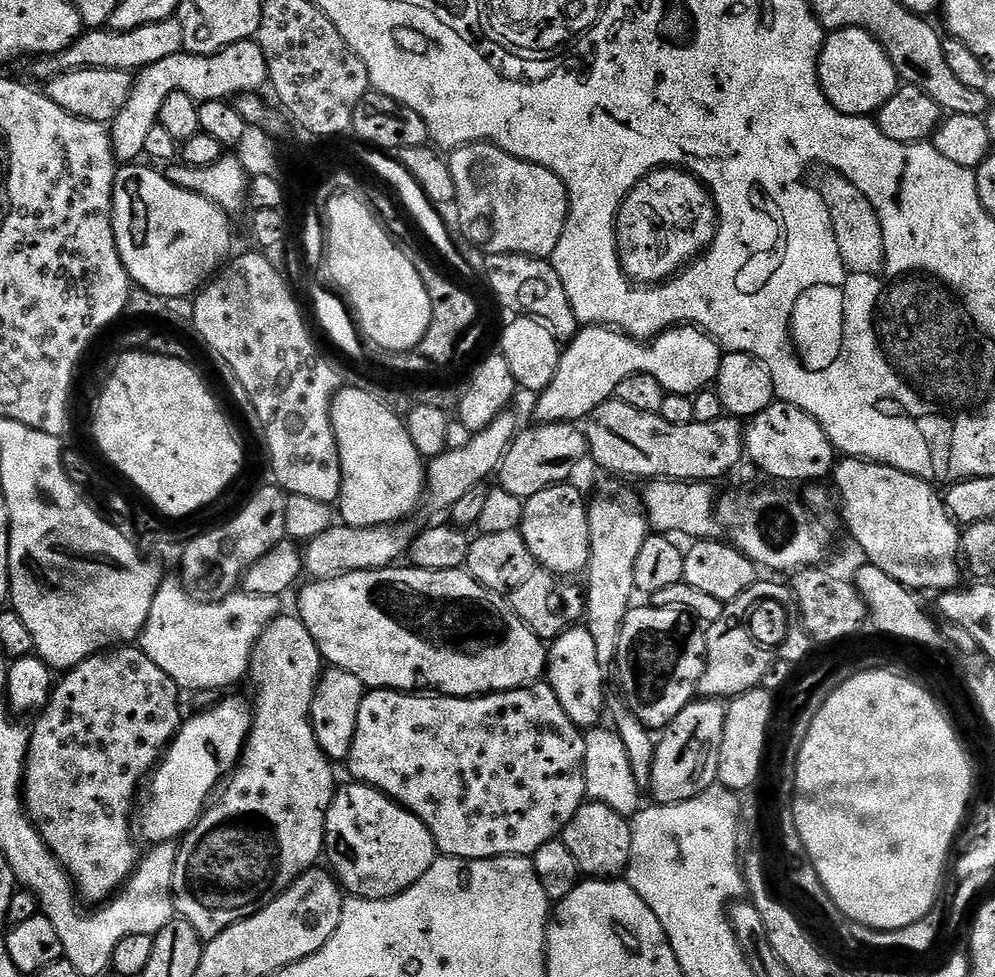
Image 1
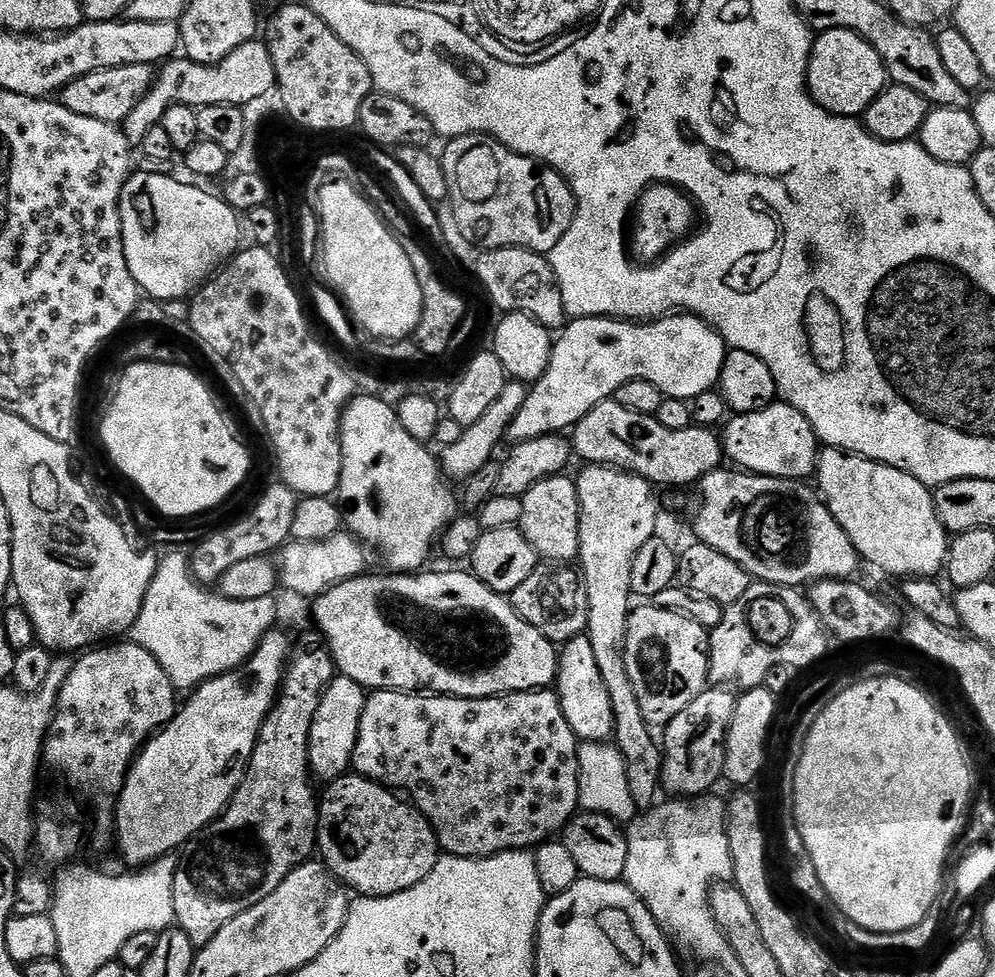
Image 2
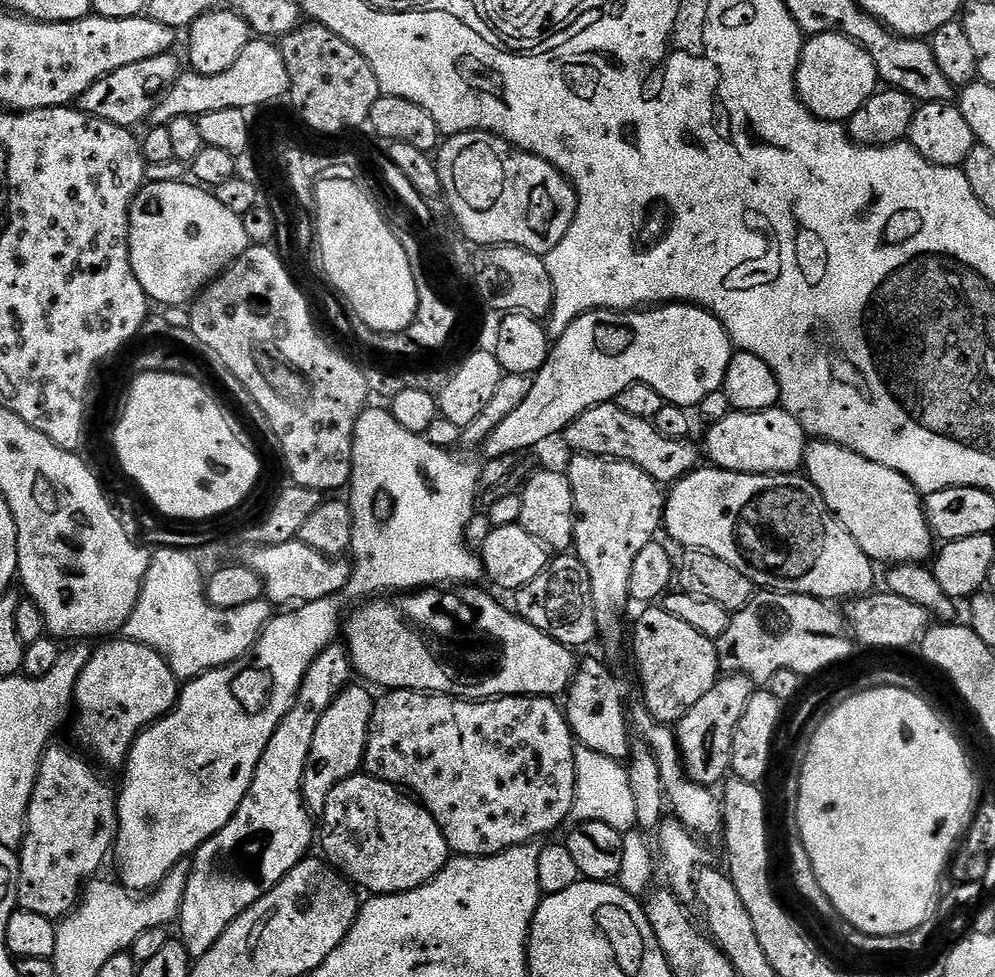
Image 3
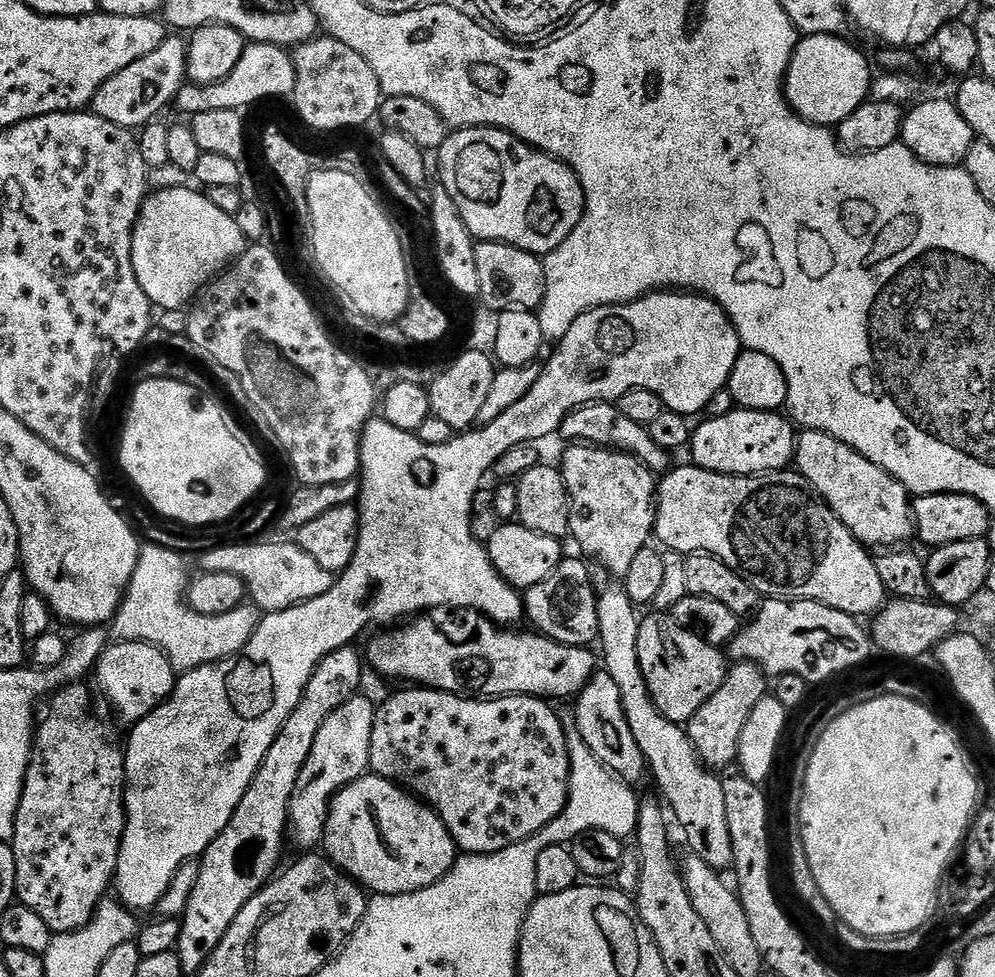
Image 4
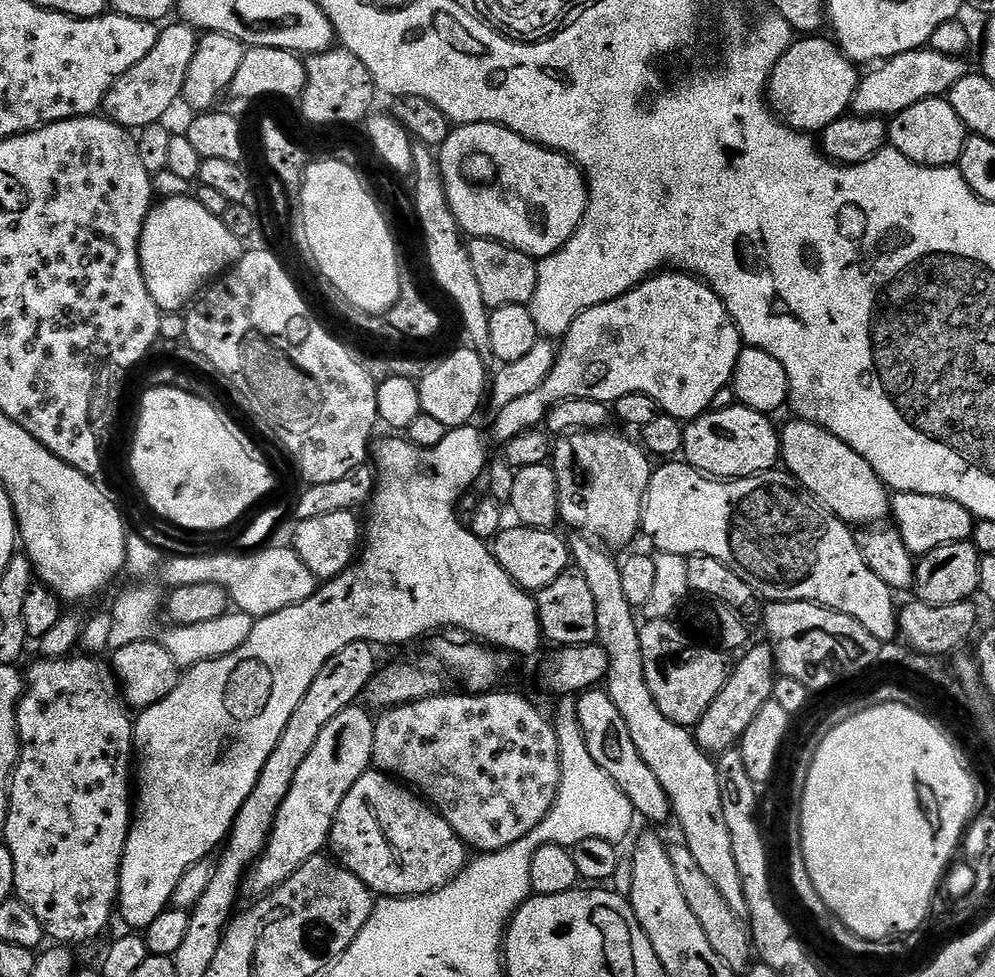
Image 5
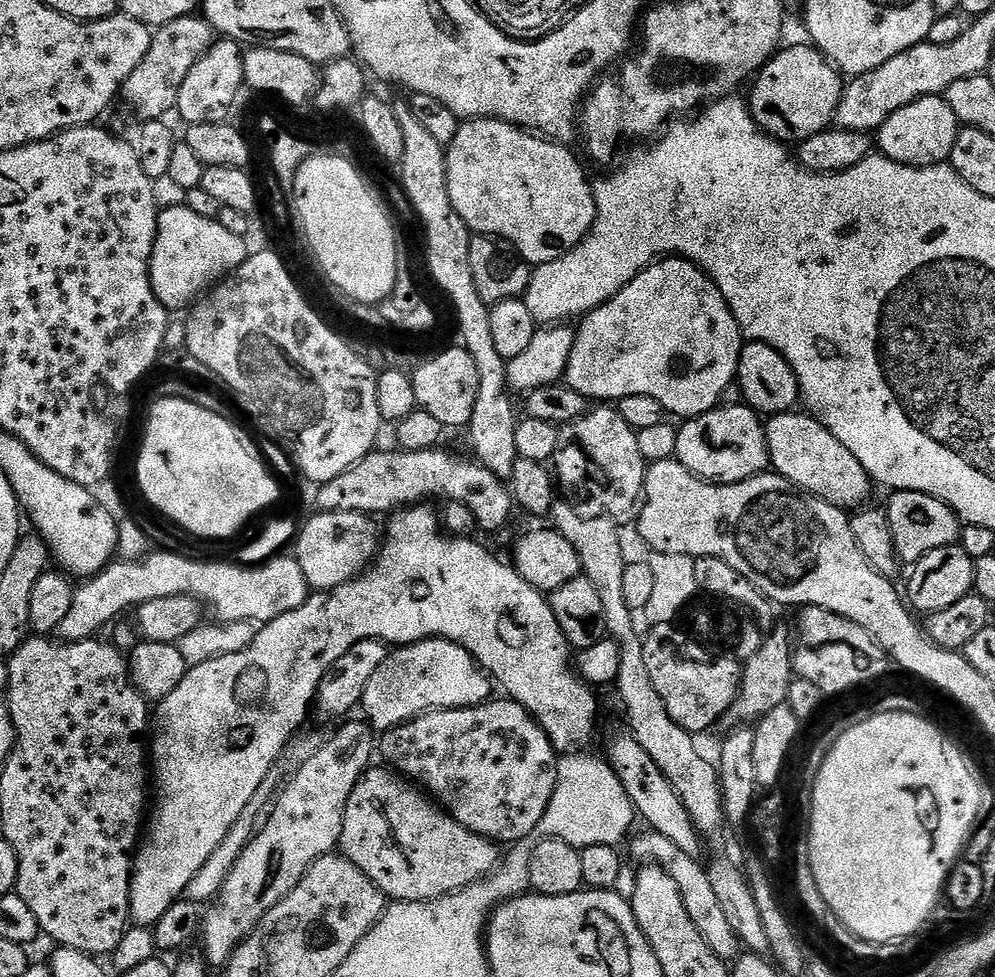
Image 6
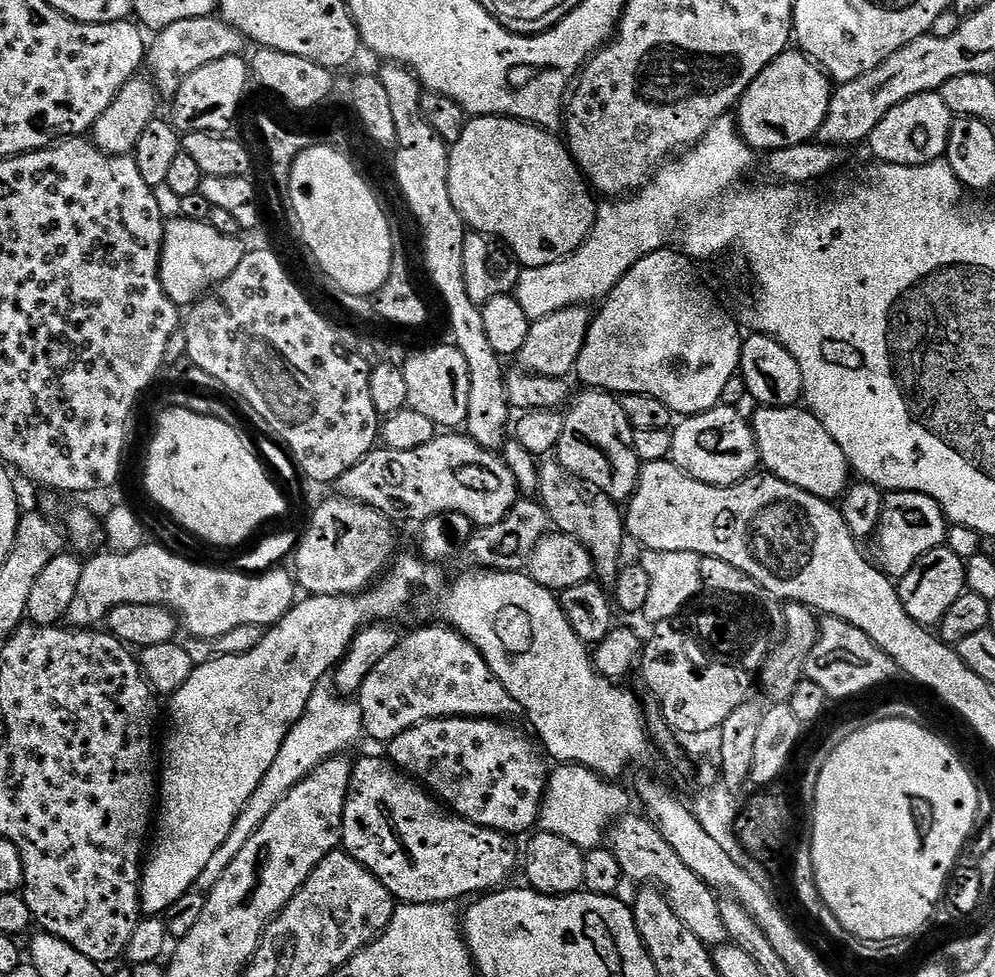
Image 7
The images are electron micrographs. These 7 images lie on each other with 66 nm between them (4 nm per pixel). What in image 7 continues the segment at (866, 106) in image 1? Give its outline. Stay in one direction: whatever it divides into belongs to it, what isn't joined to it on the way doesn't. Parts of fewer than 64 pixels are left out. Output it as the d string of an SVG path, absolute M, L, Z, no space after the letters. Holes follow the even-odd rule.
M789 50L778 54L754 82L742 94L738 105L738 132L744 137L752 149L767 154L779 148L789 148L799 144L807 144L819 133L822 122L826 118L826 110L830 110L830 98L834 91L833 81L827 72L810 56L799 50Z

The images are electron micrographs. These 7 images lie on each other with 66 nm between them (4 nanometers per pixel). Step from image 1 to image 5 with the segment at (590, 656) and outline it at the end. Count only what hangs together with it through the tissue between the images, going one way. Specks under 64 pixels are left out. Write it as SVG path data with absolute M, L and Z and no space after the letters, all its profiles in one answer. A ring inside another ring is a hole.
M589 690L578 699L578 722L582 726L582 734L590 756L617 783L633 804L636 814L660 824L671 817L672 804L668 800L662 782L654 775L654 770L646 766L642 754L638 754L638 746L634 746L634 738L630 738L630 730L626 726L622 714L618 714L618 706L614 706L611 697L604 690Z

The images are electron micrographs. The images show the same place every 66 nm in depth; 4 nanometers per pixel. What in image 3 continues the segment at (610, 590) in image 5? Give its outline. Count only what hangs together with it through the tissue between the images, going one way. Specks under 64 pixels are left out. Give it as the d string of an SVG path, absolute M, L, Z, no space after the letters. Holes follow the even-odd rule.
M636 702L630 708L630 724L635 735L654 750L654 758L658 760L658 770L662 772L662 786L670 812L676 820L680 821L692 836L705 838L704 836L719 837L724 830L724 809L719 795L716 796L711 787L694 782L686 774L684 762L680 759L680 747L676 741L675 731L669 725L661 724L648 712L643 702Z

